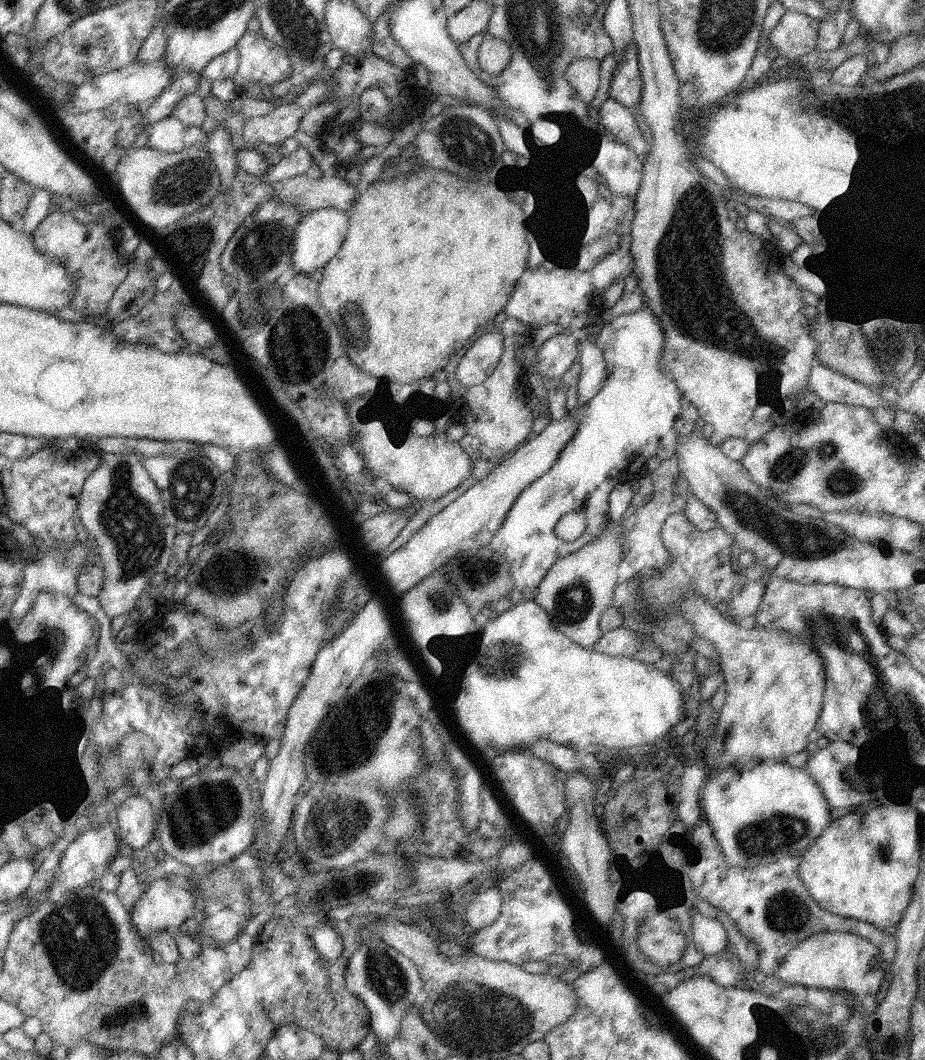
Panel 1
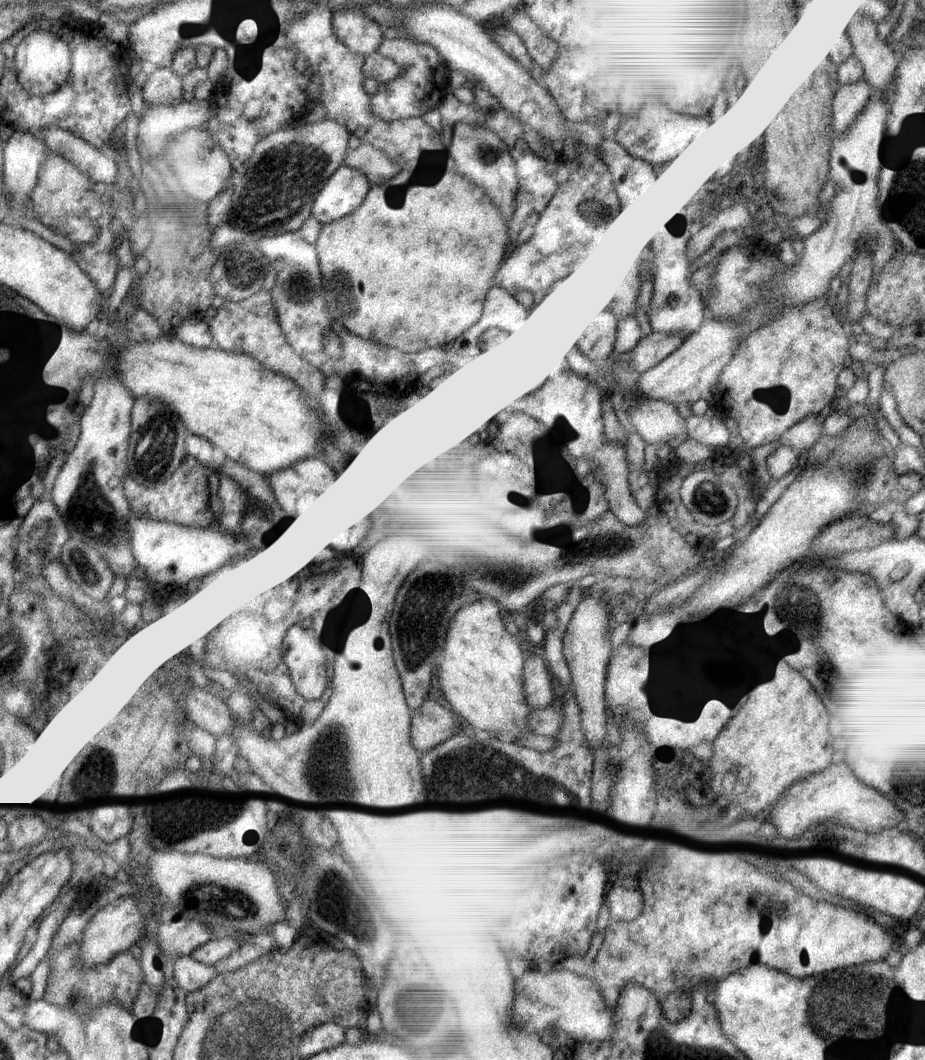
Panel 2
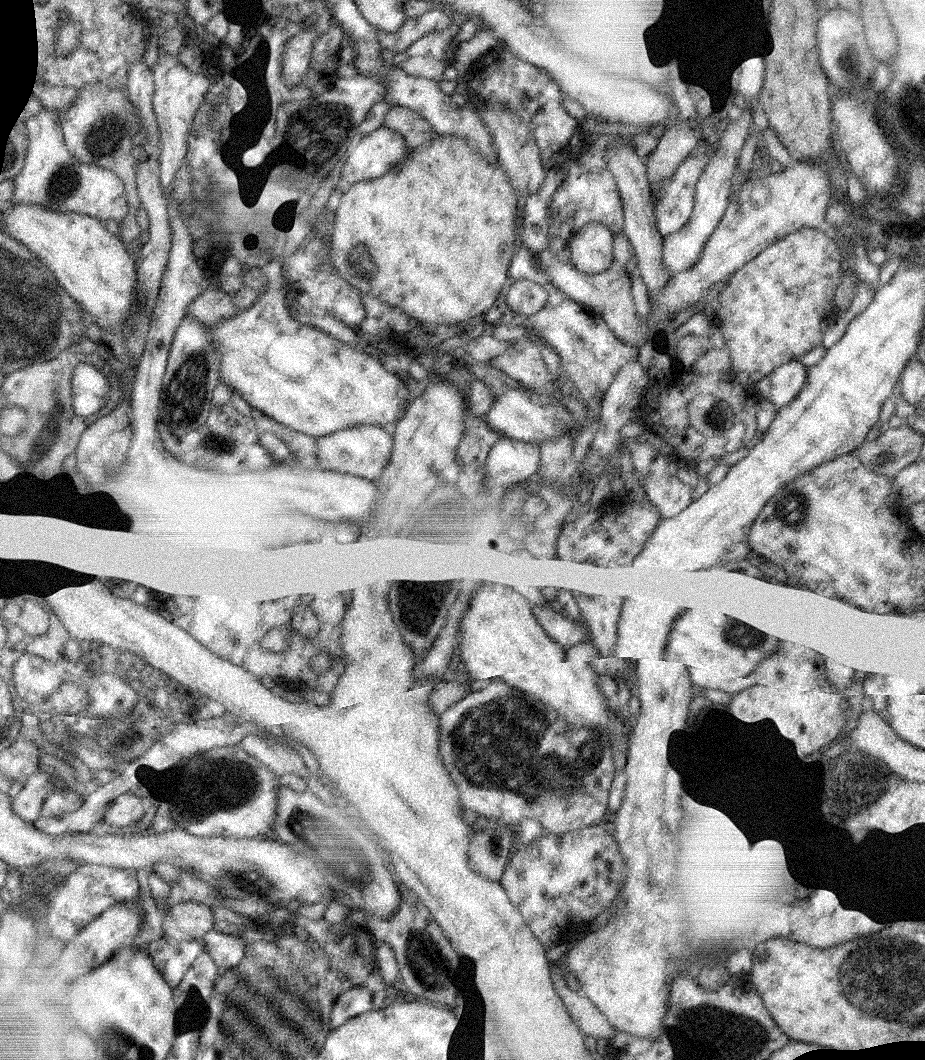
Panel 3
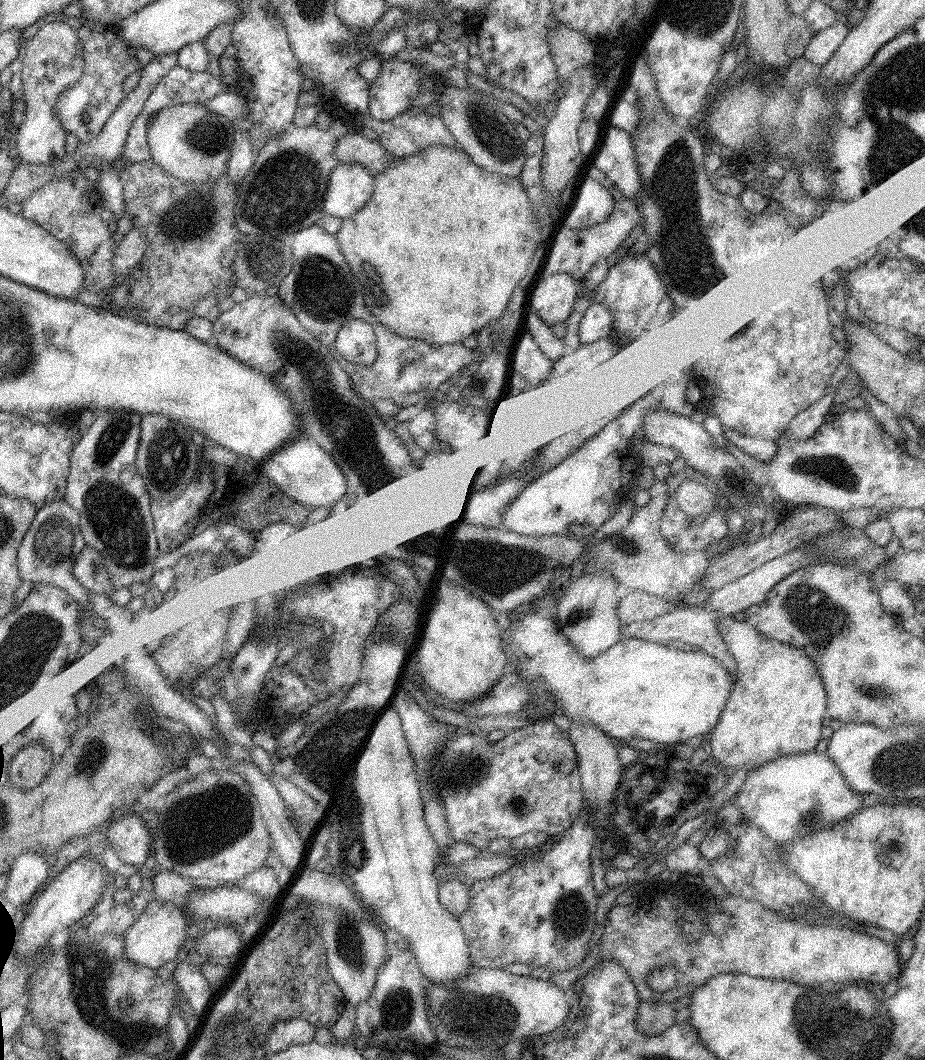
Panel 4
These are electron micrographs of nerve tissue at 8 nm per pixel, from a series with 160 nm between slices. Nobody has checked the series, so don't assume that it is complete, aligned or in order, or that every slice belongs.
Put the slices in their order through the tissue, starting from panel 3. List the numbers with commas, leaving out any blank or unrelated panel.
3, 2, 4, 1

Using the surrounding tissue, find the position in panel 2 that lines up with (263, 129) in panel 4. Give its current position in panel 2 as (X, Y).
(254, 138)

